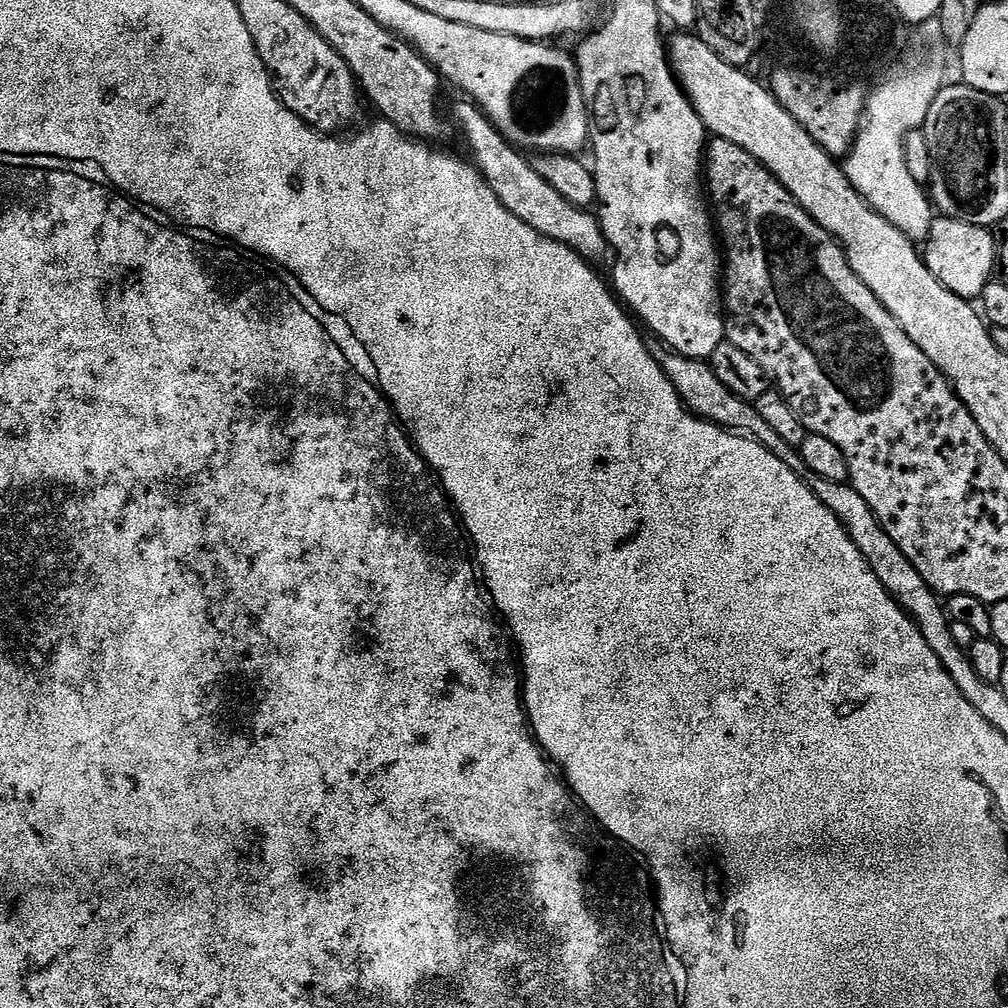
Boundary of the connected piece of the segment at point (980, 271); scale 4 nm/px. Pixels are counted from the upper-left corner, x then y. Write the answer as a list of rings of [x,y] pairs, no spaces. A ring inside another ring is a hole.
[[[937,215],[930,226],[930,234],[922,244],[922,255],[924,265],[946,286],[946,290],[953,292],[955,296],[960,296],[969,302],[975,301],[982,294],[982,290],[987,286],[989,280],[993,279],[996,270],[996,247],[991,231],[986,228],[979,228],[970,222],[958,222],[949,216]]]

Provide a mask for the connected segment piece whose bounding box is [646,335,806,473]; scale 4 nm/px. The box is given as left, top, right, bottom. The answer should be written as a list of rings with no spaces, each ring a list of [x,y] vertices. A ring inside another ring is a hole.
[[[653,335],[647,337],[646,343],[648,353],[660,363],[661,370],[666,374],[666,378],[670,378],[670,382],[675,386],[677,394],[680,395],[680,399],[684,401],[684,407],[689,412],[694,413],[702,420],[717,424],[720,428],[727,428],[737,434],[743,434],[755,440],[756,443],[766,446],[766,450],[770,450],[779,460],[786,462],[786,466],[790,466],[790,470],[798,473],[805,471],[806,467],[800,457],[799,447],[790,442],[784,442],[781,435],[772,430],[769,423],[762,418],[762,414],[758,414],[755,403],[738,398],[728,390],[718,378],[718,374],[714,374],[711,363],[692,360],[688,356],[678,354]]]

